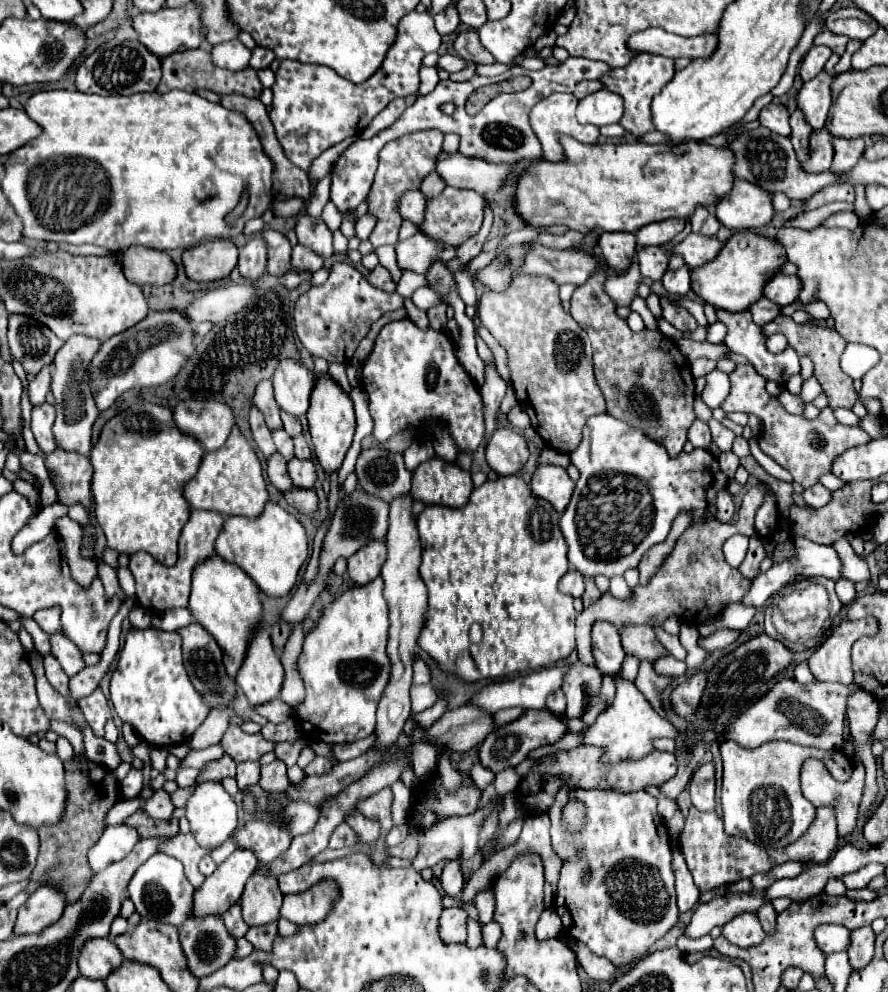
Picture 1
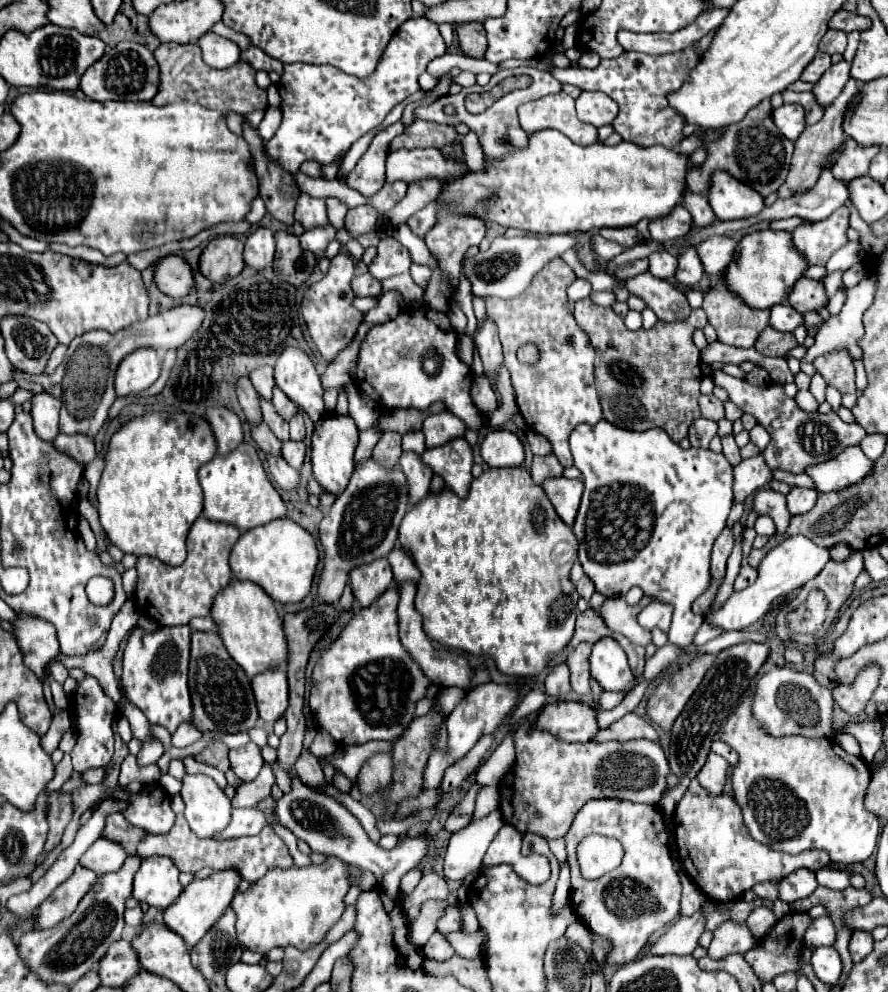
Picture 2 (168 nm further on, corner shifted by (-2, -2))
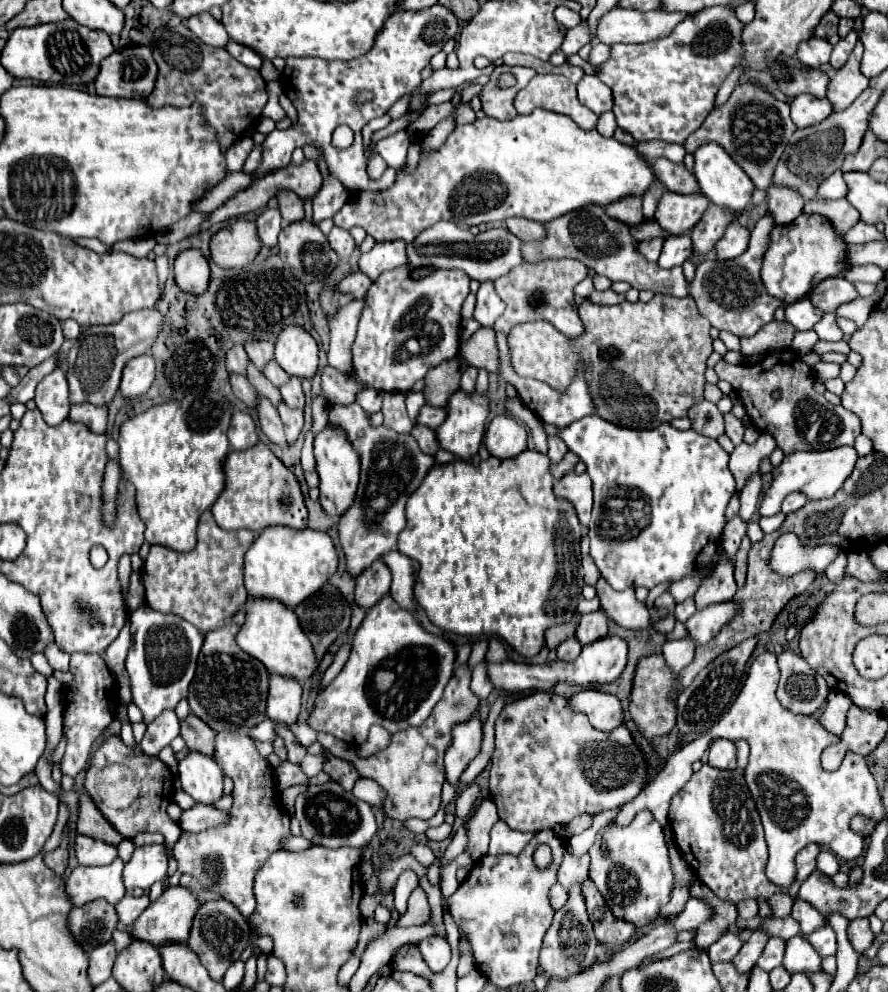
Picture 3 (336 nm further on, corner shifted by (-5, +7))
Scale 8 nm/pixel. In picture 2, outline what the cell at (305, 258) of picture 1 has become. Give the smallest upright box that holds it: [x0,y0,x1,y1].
[299,223,337,253]

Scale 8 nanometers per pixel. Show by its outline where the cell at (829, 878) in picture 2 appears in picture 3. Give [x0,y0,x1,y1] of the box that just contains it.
[816,850,838,876]

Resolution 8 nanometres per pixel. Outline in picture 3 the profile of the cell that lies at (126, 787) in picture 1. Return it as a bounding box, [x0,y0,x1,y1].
[140,710,180,756]

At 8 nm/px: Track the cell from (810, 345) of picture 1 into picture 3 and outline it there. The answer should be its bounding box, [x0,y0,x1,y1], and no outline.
[742,320,796,354]

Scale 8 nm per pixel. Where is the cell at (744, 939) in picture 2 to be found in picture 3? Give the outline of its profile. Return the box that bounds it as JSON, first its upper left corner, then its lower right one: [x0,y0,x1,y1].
[708,932,742,962]

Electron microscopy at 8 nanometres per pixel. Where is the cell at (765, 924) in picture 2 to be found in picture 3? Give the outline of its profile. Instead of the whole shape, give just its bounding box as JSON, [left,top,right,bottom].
[738,900,758,918]

